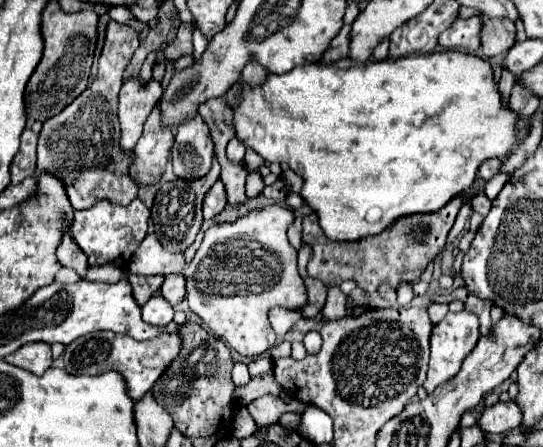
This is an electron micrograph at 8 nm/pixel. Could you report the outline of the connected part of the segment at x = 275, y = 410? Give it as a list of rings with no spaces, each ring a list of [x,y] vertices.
[[[264,395],[252,403],[246,405],[258,427],[264,425],[274,425],[282,417],[282,413],[298,412],[301,413],[306,405],[298,399],[291,399],[288,402],[283,401],[280,397],[274,395]]]

